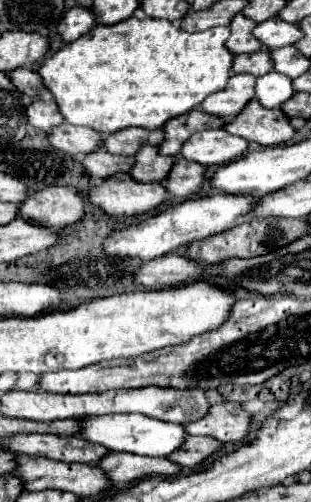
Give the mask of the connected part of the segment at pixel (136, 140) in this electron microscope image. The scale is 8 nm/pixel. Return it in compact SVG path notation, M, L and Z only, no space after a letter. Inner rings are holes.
M118 130L102 140L102 148L110 154L122 154L122 156L134 156L136 150L142 144L152 142L152 146L158 146L162 142L160 130Z

